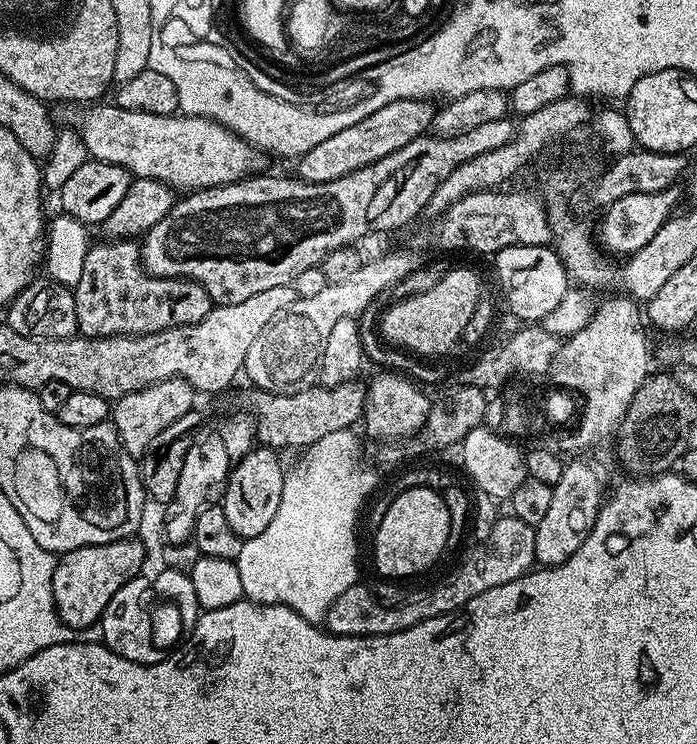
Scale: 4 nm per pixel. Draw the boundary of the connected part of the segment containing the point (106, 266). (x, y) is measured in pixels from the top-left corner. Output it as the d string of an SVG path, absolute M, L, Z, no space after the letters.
M111 238L103 241L105 244L93 243L89 247L86 254L86 263L82 265L82 278L78 278L78 282L74 285L74 293L77 306L77 326L79 335L81 336L145 336L146 334L154 334L161 332L167 328L174 326L186 326L194 322L202 322L202 318L206 318L206 314L210 314L213 302L210 294L206 294L206 290L198 282L193 280L179 280L178 278L162 278L161 276L152 276L144 269L140 263L140 244L135 239L130 240L114 240Z

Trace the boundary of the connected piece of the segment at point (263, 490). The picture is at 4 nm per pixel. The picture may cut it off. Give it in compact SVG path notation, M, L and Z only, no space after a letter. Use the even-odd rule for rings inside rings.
M256 446L229 471L222 485L222 507L226 522L230 522L230 530L234 530L234 534L244 541L262 534L262 530L270 526L274 514L278 514L278 502L282 502L282 486L286 475L285 469L280 469L280 456L279 451L267 446Z

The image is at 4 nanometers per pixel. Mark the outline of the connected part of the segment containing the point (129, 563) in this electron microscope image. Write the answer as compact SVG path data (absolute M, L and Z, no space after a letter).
M140 538L82 546L78 550L65 552L57 559L52 579L56 613L62 623L73 630L91 629L106 606L110 606L110 598L114 598L114 594L118 594L126 582L144 571L144 544Z

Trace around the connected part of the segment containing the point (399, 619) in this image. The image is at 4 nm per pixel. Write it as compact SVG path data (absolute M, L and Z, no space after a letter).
M505 514L501 520L492 524L492 529L469 550L461 562L441 584L436 584L428 592L425 600L408 600L397 608L388 604L379 604L372 597L370 589L364 582L357 582L346 590L330 606L326 617L327 631L333 636L385 636L406 630L410 626L429 620L432 616L447 617L447 612L462 610L470 602L470 598L478 598L478 594L486 594L486 590L494 590L494 586L502 586L506 582L514 582L520 576L533 571L536 564L534 554L533 525L522 522L522 518Z

